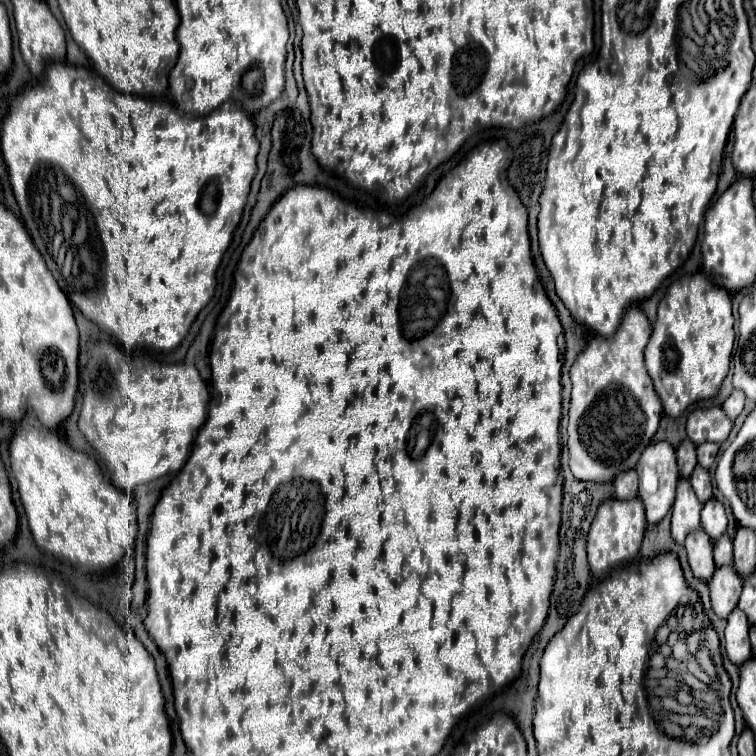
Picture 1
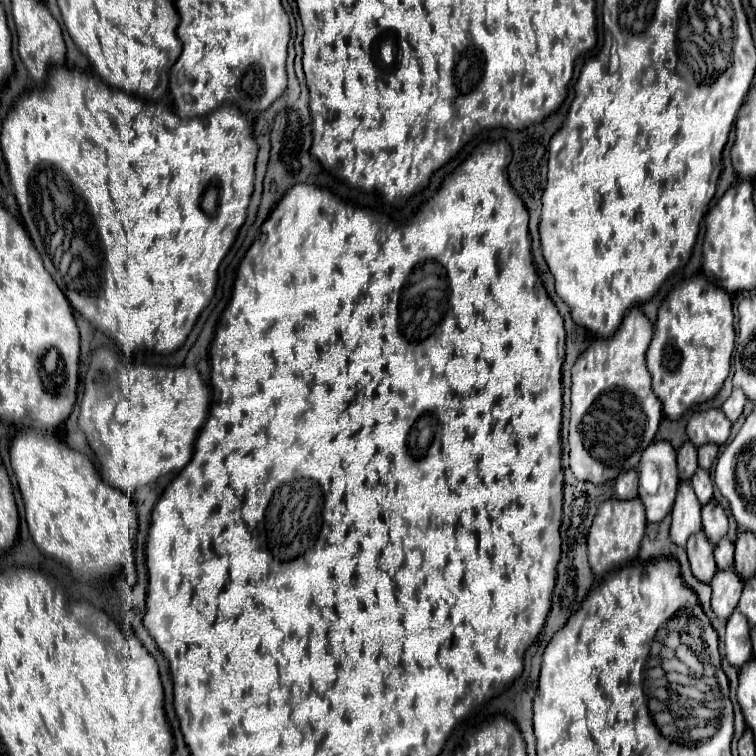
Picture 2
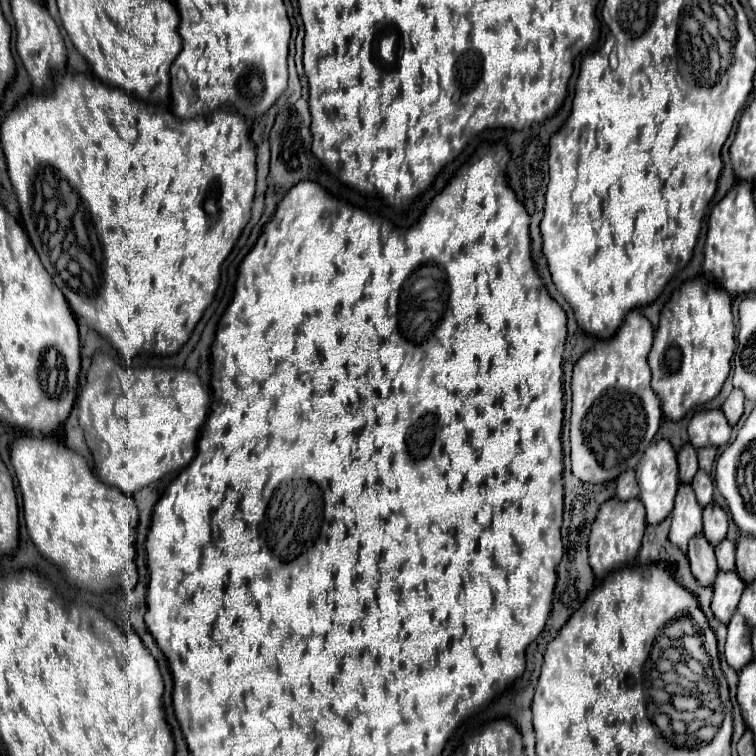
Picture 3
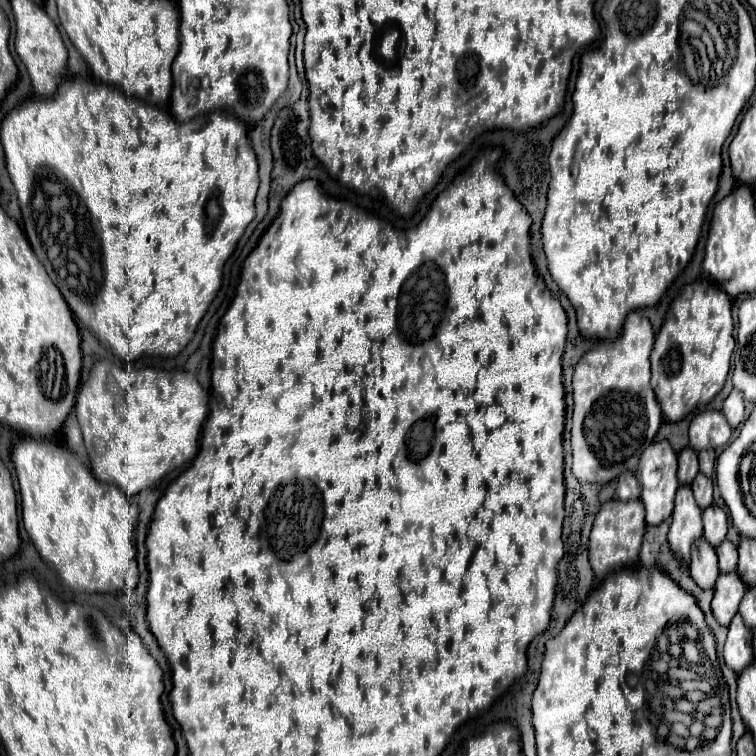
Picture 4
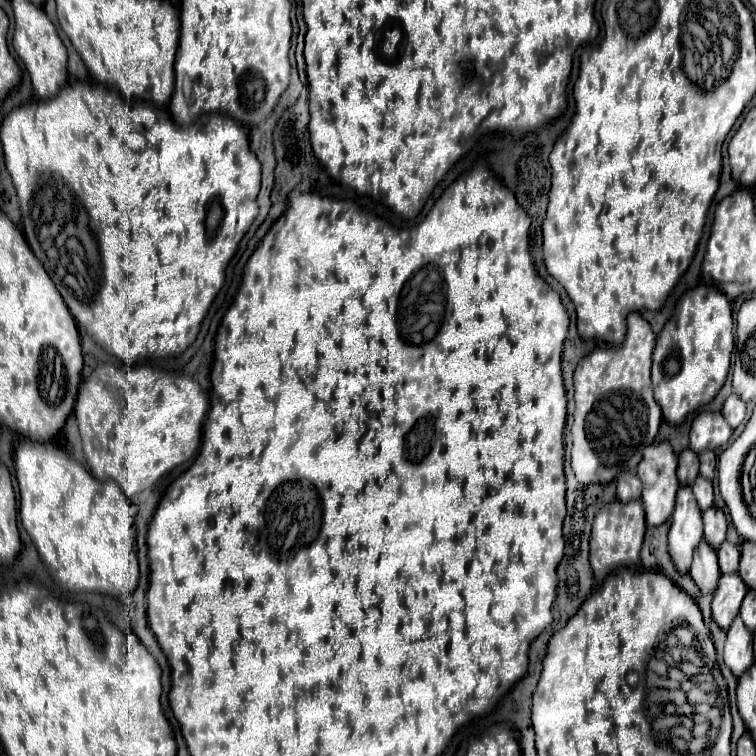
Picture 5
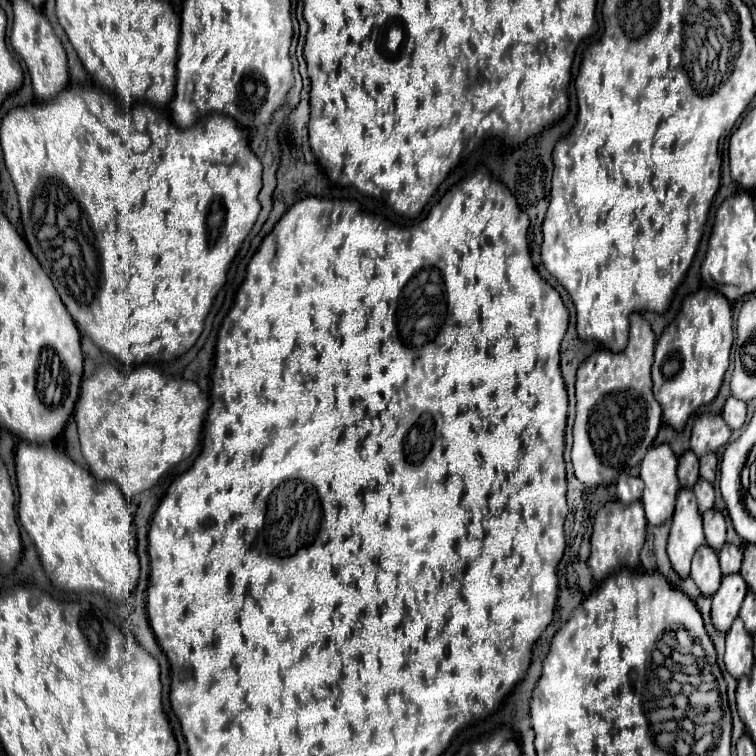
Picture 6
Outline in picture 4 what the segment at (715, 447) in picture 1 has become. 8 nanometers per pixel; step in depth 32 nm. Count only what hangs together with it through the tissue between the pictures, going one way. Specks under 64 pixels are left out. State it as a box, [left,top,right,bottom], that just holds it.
[698,448,716,476]

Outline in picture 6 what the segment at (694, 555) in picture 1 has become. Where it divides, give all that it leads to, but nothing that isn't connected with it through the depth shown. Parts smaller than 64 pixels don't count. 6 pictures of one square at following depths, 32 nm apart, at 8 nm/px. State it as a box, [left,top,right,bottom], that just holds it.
[690,544,722,596]

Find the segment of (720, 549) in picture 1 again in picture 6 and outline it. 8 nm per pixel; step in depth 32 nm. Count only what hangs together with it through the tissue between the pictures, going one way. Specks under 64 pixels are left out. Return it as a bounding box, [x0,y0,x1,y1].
[718,542,742,574]

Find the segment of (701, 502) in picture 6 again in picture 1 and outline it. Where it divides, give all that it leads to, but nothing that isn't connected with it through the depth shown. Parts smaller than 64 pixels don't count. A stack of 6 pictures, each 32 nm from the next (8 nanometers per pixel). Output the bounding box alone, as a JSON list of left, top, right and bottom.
[690,464,712,502]

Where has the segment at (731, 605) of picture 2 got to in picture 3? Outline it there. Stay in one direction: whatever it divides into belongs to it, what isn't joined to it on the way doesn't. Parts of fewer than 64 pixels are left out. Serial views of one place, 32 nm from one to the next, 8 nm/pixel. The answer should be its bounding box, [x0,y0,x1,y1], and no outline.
[712,572,746,624]

